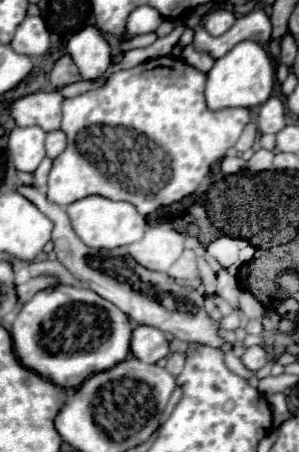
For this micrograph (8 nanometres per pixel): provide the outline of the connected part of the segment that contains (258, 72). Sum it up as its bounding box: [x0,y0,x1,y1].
[205,41,275,111]

